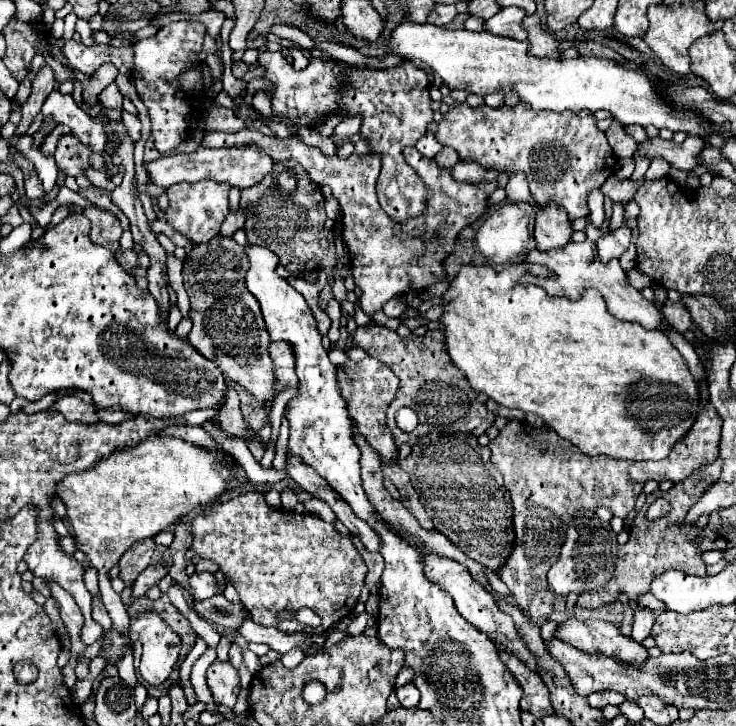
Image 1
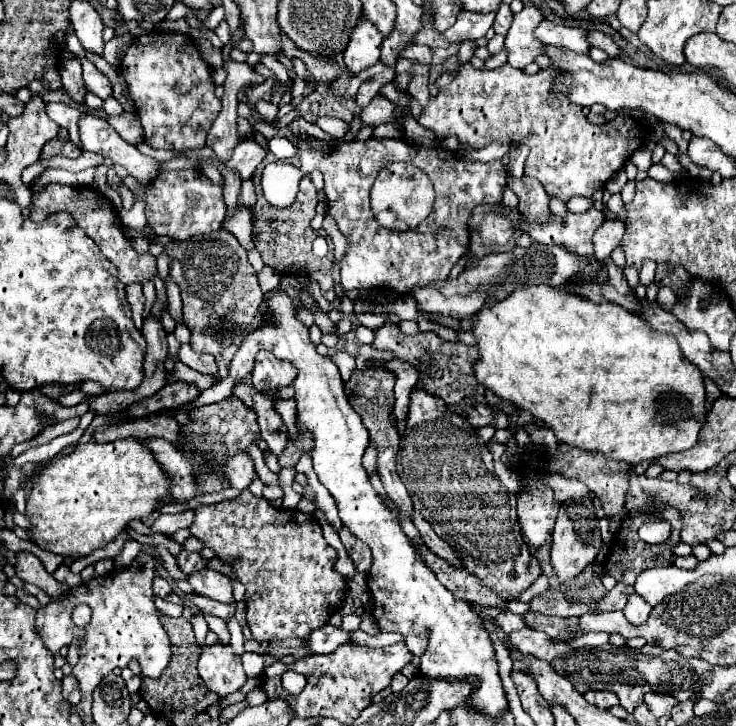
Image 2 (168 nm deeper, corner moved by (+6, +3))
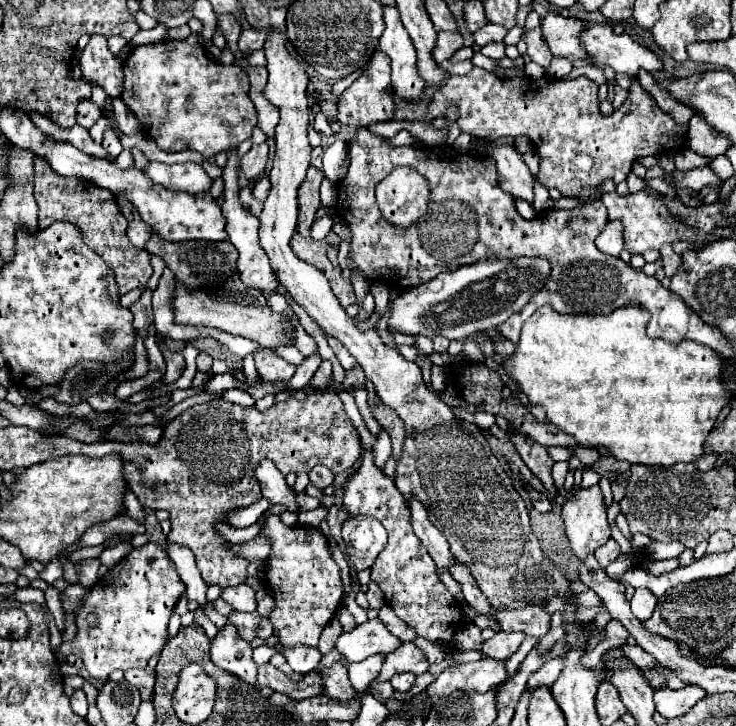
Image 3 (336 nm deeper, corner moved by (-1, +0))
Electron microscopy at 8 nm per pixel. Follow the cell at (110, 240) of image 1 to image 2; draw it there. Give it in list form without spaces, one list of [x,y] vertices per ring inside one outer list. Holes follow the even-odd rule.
[[[34,183],[30,185],[32,191],[32,209],[30,209],[30,219],[38,221],[42,219],[42,213],[54,213],[54,211],[66,211],[74,217],[76,225],[100,247],[102,255],[116,265],[118,269],[118,279],[126,283],[144,283],[152,281],[156,275],[156,259],[152,255],[138,255],[130,243],[126,241],[122,233],[120,219],[112,207],[112,203],[94,187],[90,185],[80,185],[80,187],[70,187],[70,185],[60,185],[60,183],[50,183],[42,191],[34,189]]]

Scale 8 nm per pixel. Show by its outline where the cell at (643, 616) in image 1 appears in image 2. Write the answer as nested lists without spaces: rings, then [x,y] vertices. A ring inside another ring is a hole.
[[[632,593],[632,595],[628,597],[626,607],[624,607],[626,619],[628,619],[630,623],[634,623],[634,625],[644,623],[644,621],[648,619],[650,611],[652,611],[652,607],[650,607],[650,605],[646,603],[646,599],[642,599],[638,593]]]

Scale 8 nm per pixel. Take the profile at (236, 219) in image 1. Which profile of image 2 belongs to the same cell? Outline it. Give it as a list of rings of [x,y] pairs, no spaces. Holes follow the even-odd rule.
[[[242,181],[242,191],[240,191],[240,203],[242,205],[254,205],[256,203],[256,193],[254,193],[254,185],[252,181]]]

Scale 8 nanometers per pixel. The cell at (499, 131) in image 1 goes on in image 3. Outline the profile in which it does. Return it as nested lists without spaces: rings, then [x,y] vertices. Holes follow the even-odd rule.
[[[473,66],[473,70],[465,76],[449,76],[449,80],[439,86],[433,94],[433,98],[427,104],[427,112],[433,118],[445,116],[445,110],[449,110],[449,102],[457,106],[459,118],[457,126],[461,132],[471,134],[475,140],[499,140],[503,134],[515,134],[515,136],[527,136],[533,146],[537,146],[537,154],[541,158],[539,162],[539,174],[537,180],[547,188],[557,188],[563,196],[579,196],[585,190],[599,188],[607,178],[611,178],[615,184],[623,182],[631,170],[633,160],[643,156],[655,156],[659,152],[667,152],[673,146],[685,146],[687,138],[687,126],[681,126],[673,122],[669,114],[665,114],[659,106],[653,106],[651,98],[645,94],[645,90],[633,82],[629,88],[627,102],[615,110],[611,116],[603,116],[599,112],[599,100],[597,100],[597,84],[585,76],[573,78],[573,80],[555,80],[549,76],[531,80],[531,78],[495,78],[491,72]]]

